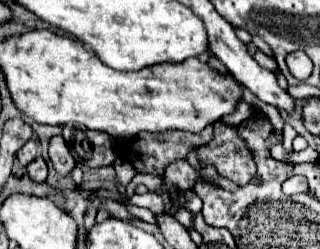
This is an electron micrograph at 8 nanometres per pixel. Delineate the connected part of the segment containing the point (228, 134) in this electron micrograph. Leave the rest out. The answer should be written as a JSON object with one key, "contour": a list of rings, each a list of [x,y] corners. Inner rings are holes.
{"contour":[[[218,123],[214,125],[214,137],[208,145],[198,147],[198,161],[204,169],[206,165],[214,165],[220,177],[230,179],[236,185],[248,185],[256,175],[256,163],[252,159],[252,149],[246,141],[236,133],[236,127]],[[236,153],[248,157],[236,157]]]}

